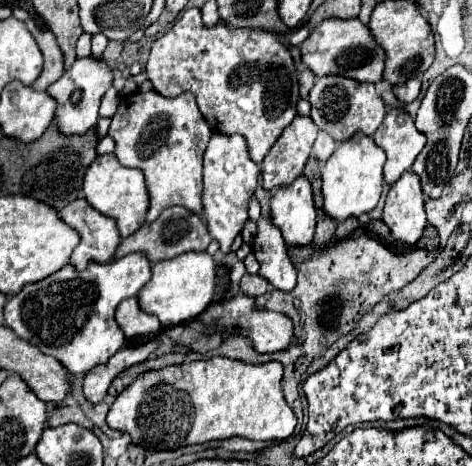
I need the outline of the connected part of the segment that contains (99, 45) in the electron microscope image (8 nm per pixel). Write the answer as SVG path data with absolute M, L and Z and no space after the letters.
M104 34L92 36L92 56L94 58L102 58L102 52L106 48L106 44L108 44L108 38Z

